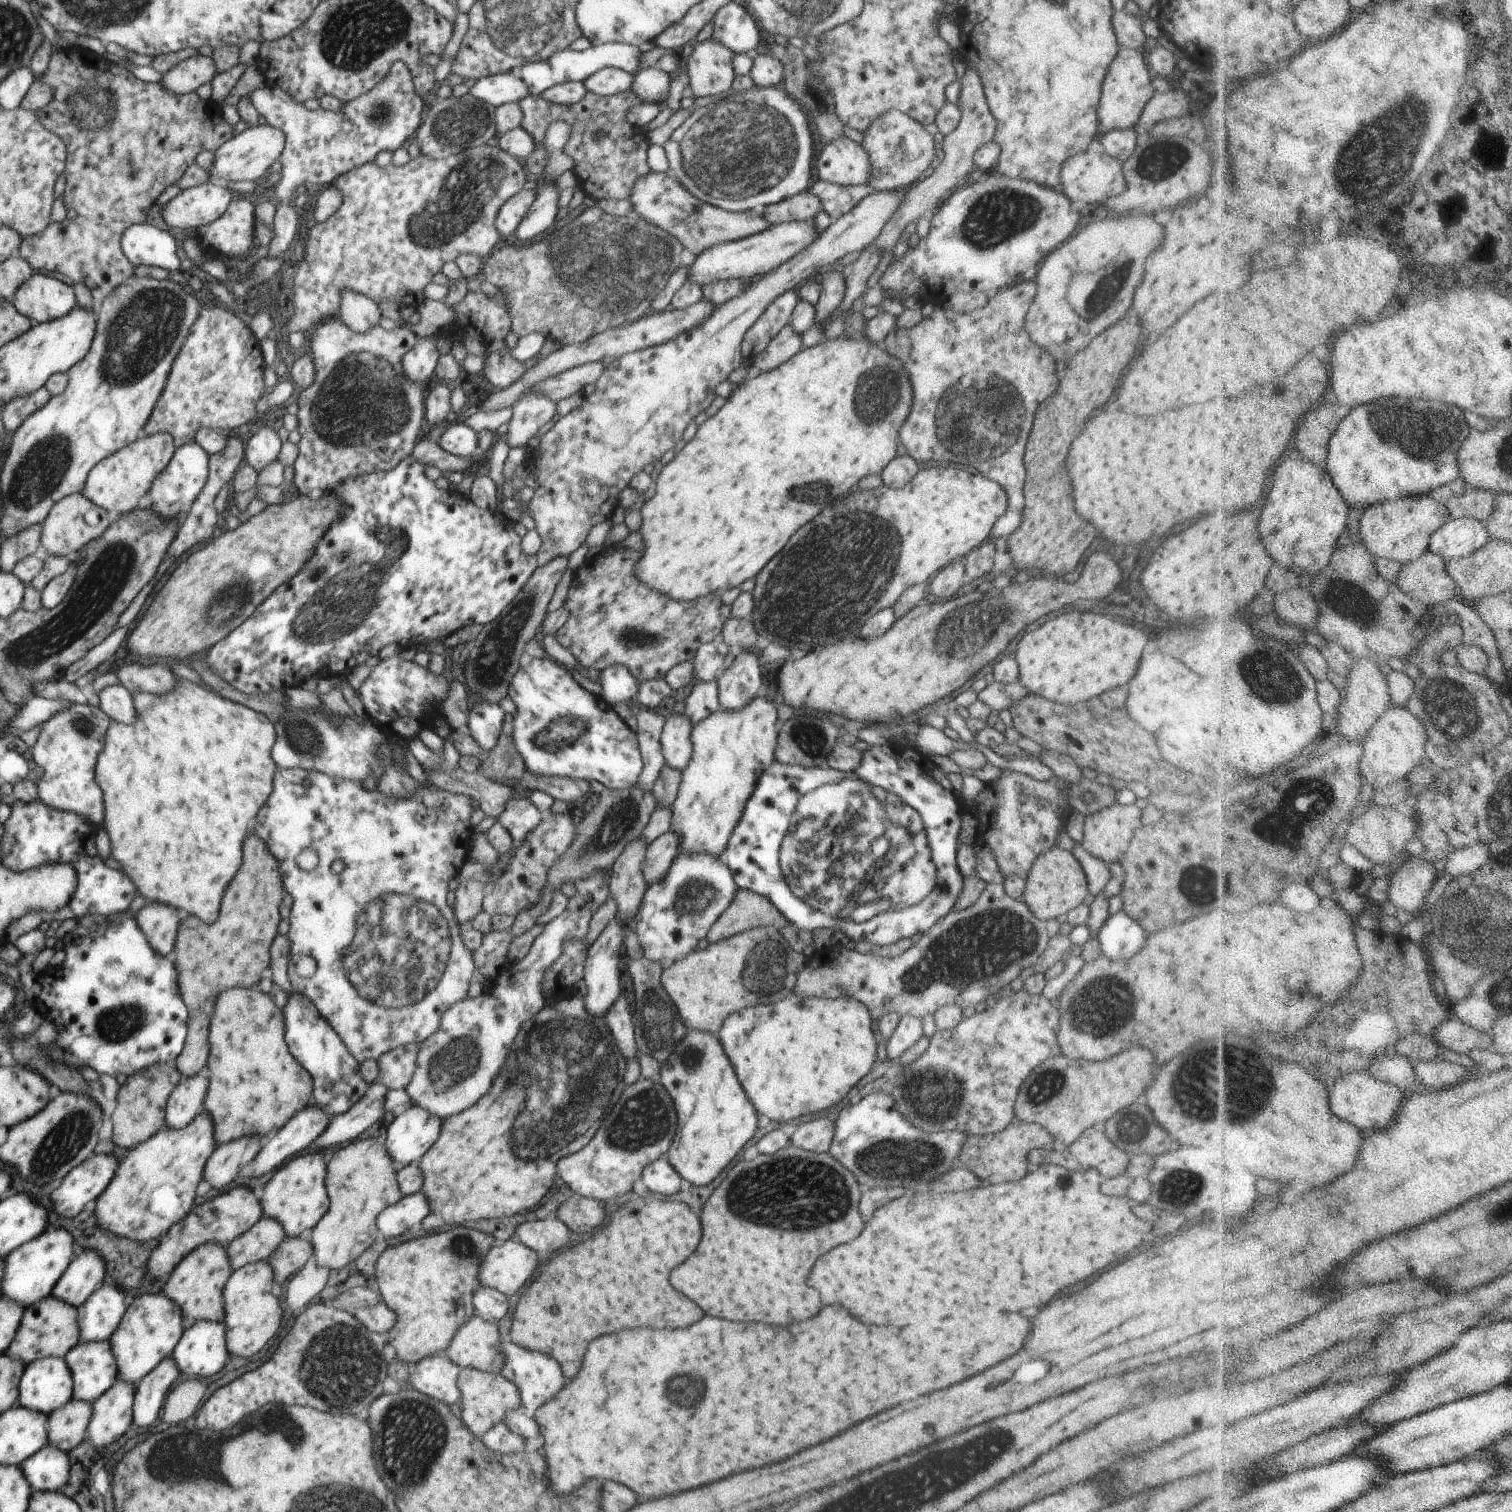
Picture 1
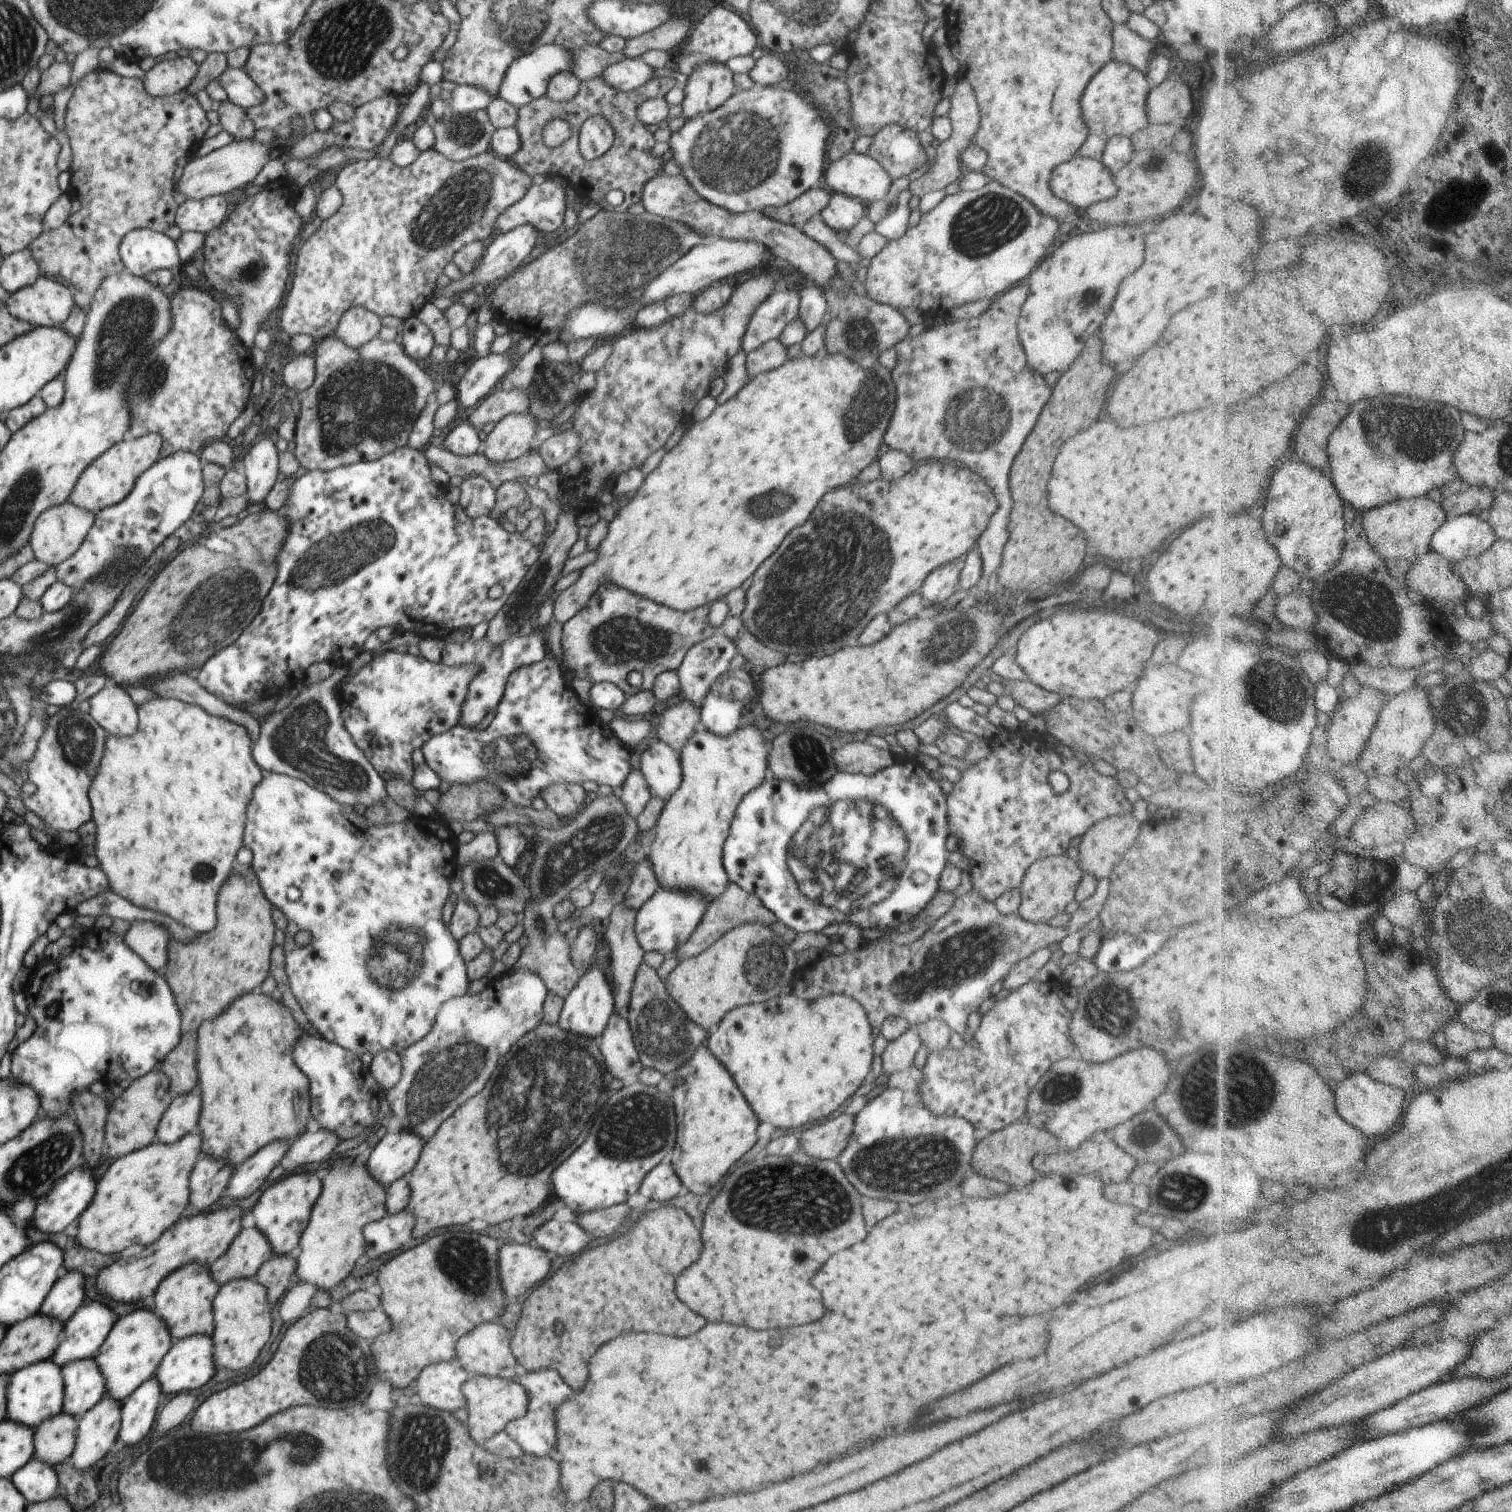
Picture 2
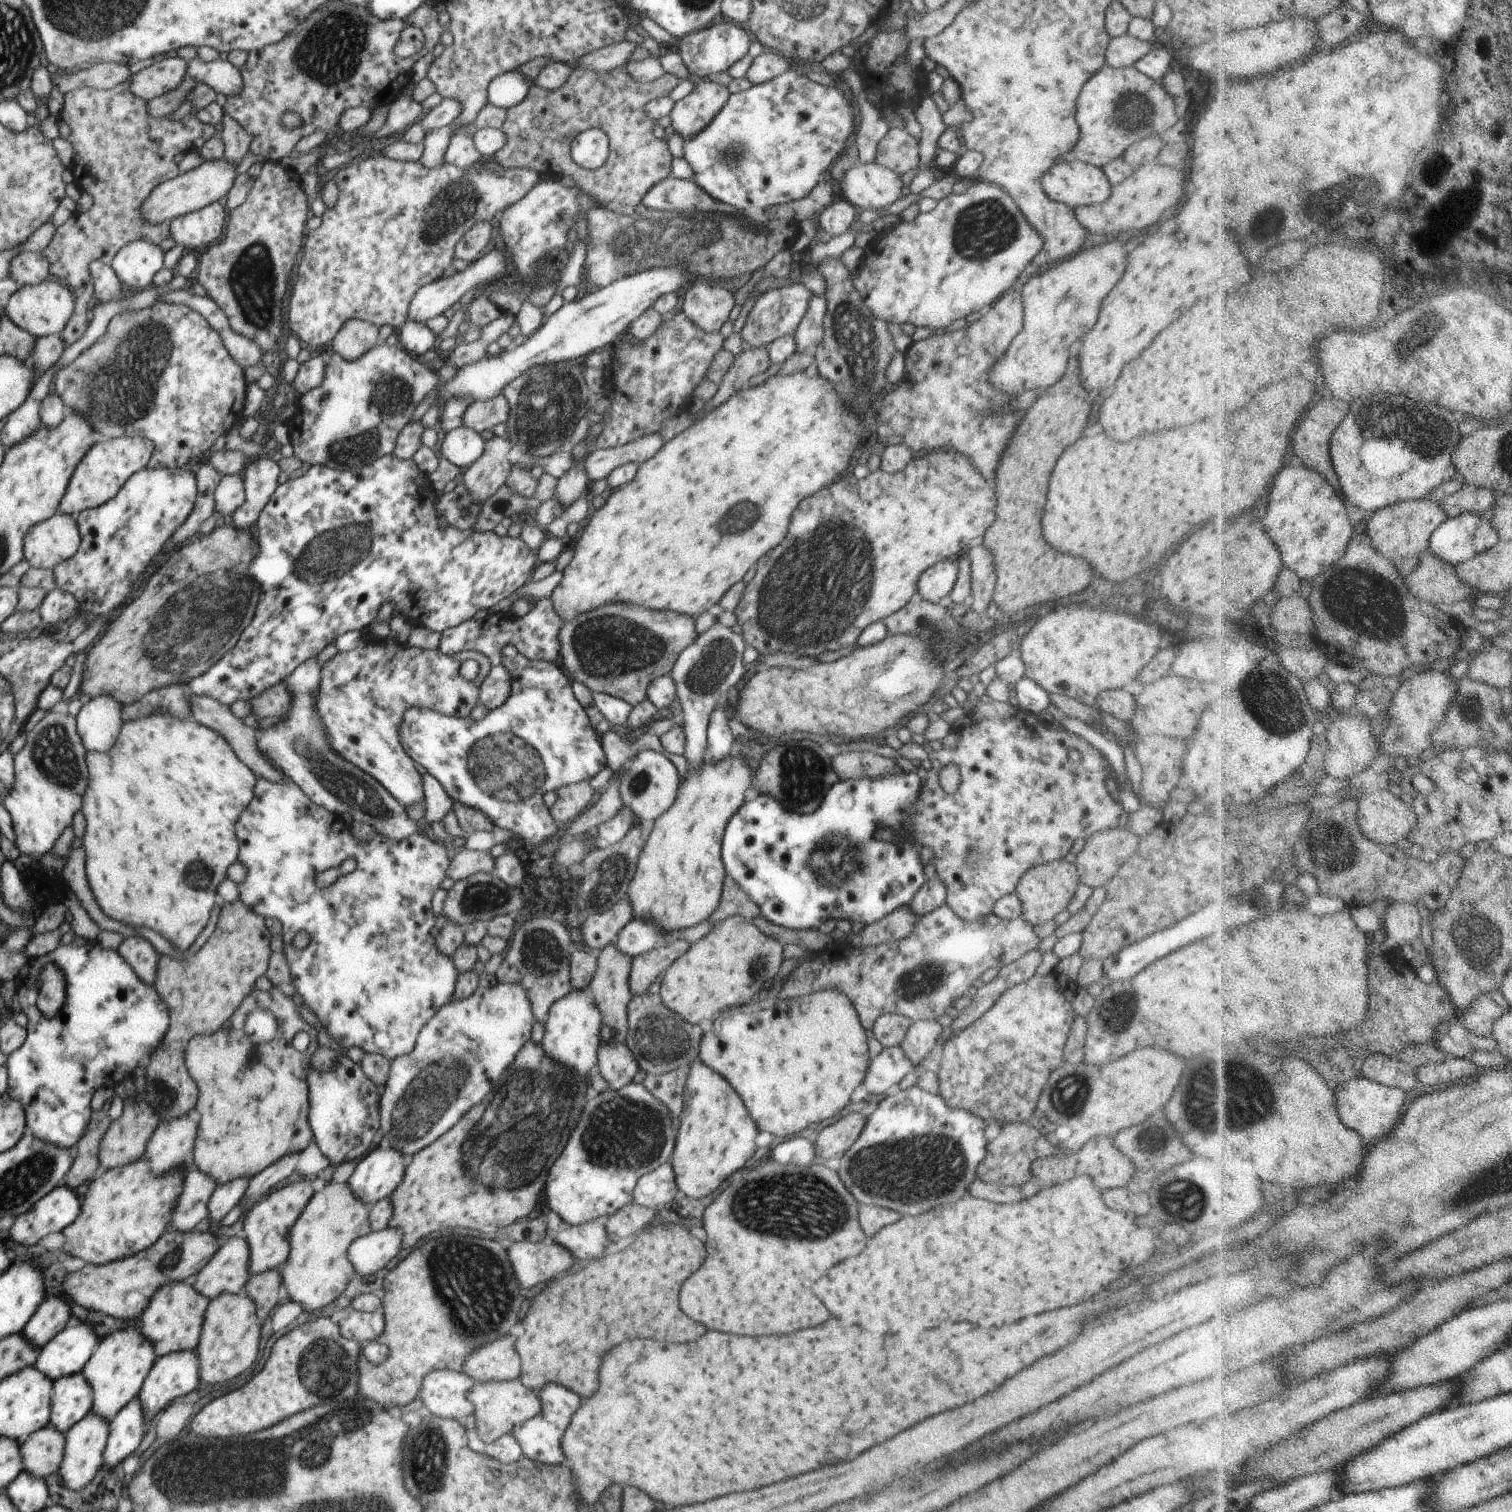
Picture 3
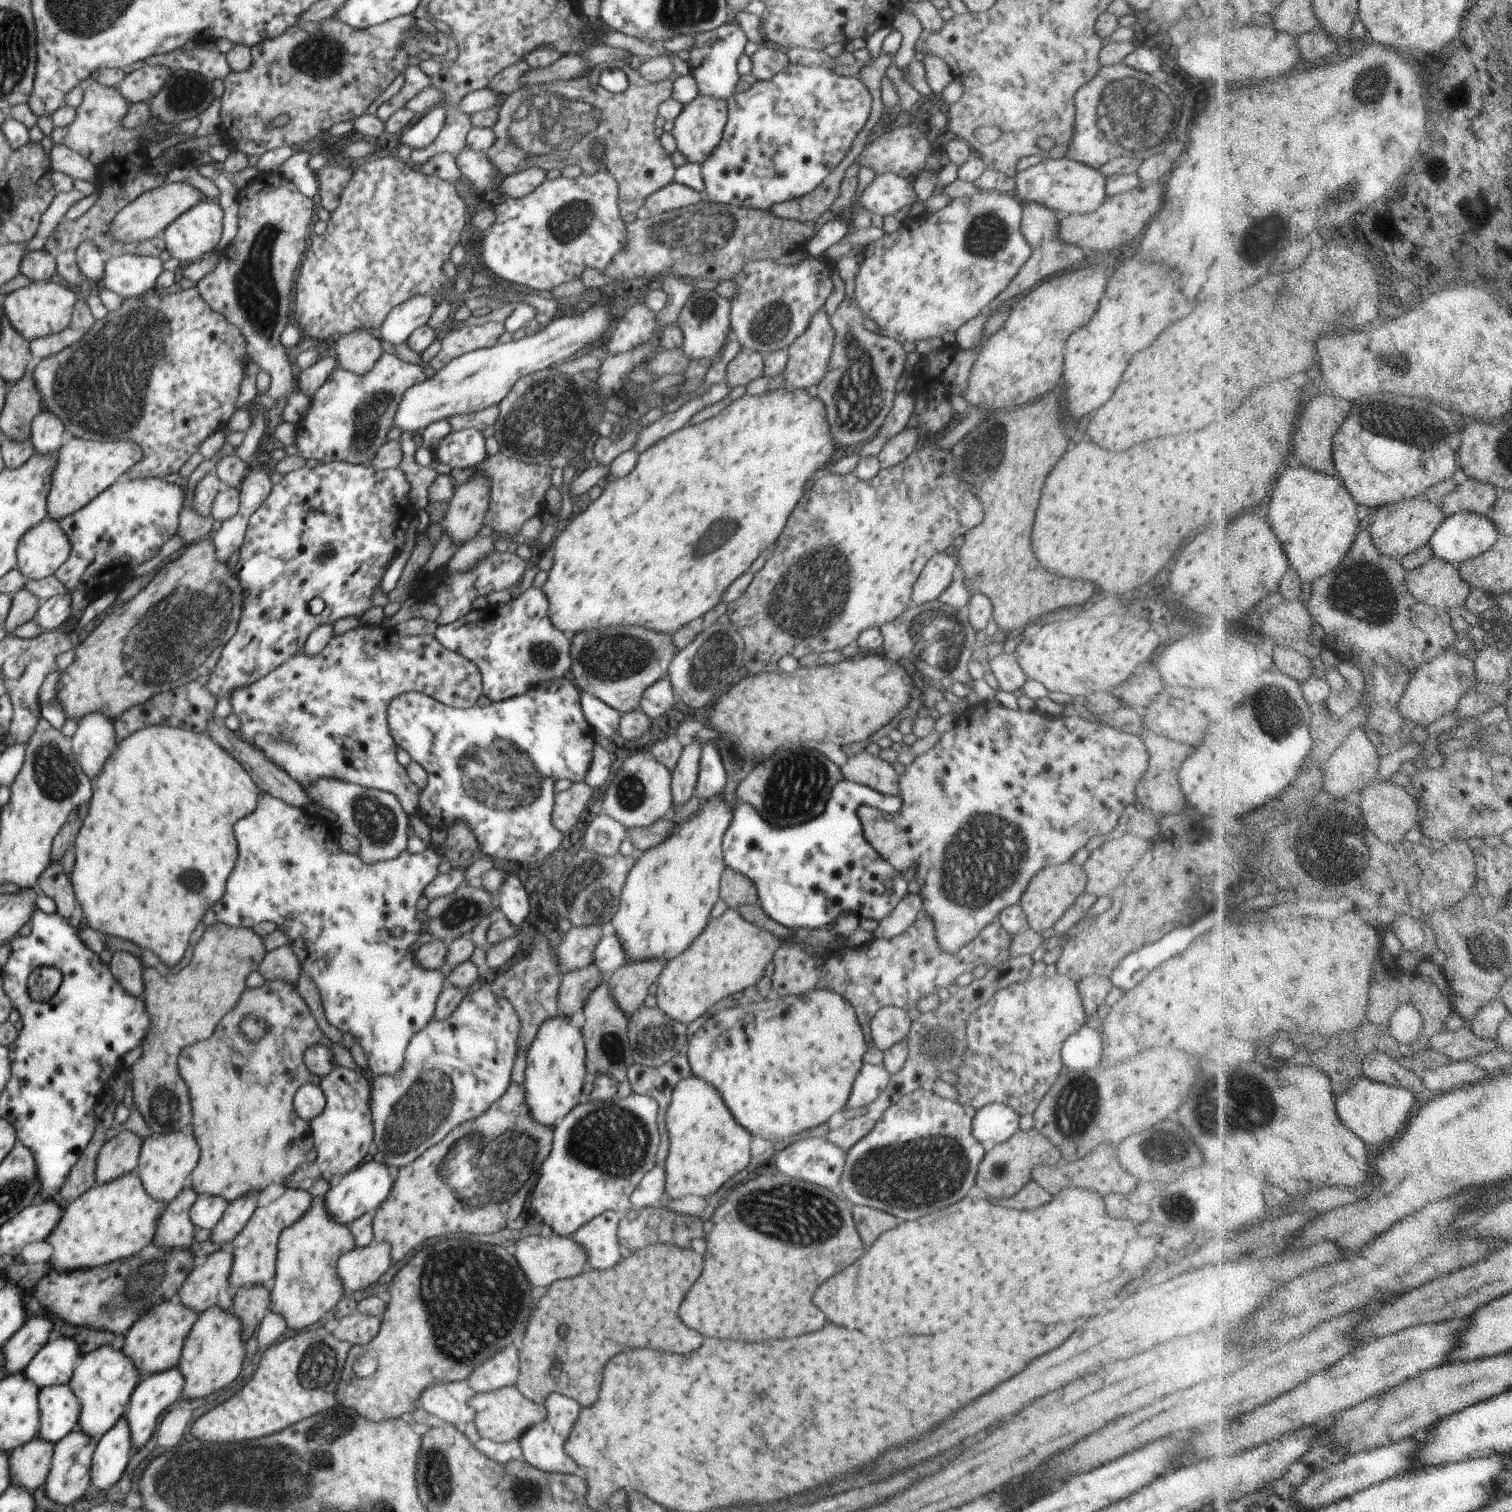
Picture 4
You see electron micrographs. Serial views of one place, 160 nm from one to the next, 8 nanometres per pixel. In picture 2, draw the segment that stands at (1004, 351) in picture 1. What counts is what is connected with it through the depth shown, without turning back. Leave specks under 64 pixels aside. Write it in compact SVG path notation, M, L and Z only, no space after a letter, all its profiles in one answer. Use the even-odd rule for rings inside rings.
M1016 284L978 318L946 323L938 320L931 329L894 346L897 363L891 375L897 397L883 443L904 451L916 462L956 462L977 472L998 496L1000 508L976 544L983 560L983 576L990 576L1001 565L1002 546L1009 537L1010 468L1052 394L1045 377L1028 368L1016 336L1016 322L1026 298L1028 284Z

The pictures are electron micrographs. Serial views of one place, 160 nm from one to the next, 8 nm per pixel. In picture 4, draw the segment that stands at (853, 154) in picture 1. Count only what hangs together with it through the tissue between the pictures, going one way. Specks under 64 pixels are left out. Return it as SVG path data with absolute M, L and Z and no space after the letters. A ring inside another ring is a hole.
M893 172L880 173L864 187L859 204L870 212L887 216L904 206L914 206L915 192L912 180Z

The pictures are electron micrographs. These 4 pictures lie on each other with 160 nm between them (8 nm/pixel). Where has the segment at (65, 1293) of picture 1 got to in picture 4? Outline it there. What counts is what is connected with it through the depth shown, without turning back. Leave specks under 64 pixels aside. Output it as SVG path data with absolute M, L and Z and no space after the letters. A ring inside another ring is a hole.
M48 1314L32 1316L1 1348L5 1356L7 1375L23 1372L34 1355L49 1341L52 1317Z

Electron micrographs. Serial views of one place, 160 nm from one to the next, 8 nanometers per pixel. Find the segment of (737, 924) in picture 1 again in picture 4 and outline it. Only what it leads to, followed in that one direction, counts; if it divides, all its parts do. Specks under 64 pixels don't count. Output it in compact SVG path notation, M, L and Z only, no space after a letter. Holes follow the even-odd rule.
M728 866L722 875L719 897L733 909L738 909L742 905L756 905L759 902L754 883ZM666 959L627 960L606 977L606 984L627 1018L643 1005L650 986L656 982L667 962Z

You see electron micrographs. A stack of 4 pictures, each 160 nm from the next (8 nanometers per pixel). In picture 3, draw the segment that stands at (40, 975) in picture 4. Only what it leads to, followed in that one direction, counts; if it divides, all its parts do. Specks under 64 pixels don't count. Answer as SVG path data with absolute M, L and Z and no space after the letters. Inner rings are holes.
M47 964L41 970L41 989L37 998L37 1007L47 1017L60 1014L66 998L66 983L59 968L54 964Z

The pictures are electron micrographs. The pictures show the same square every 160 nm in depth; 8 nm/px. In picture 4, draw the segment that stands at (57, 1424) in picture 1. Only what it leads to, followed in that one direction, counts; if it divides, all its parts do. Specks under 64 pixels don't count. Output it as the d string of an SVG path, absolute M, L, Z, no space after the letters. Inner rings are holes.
M36 1436L9 1453L9 1469L12 1485L24 1487L30 1492L45 1484L54 1444Z

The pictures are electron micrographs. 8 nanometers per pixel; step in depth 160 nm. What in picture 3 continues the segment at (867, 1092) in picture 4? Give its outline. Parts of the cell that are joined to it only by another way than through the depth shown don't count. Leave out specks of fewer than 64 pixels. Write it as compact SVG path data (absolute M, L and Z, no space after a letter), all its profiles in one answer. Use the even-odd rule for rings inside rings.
M900 1045L883 1049L870 1061L864 1082L868 1094L886 1092L914 1071L915 1066Z

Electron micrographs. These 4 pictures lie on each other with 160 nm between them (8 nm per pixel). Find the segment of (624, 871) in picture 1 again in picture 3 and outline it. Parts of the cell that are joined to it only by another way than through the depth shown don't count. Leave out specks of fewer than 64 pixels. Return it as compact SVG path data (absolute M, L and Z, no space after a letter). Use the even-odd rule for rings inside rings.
M614 943L603 946L596 952L597 969L586 990L595 1000L601 1012L601 1042L618 1041L625 1042L627 1038L627 1008L632 1000L633 992L630 990L629 976L633 958L629 954L623 953Z

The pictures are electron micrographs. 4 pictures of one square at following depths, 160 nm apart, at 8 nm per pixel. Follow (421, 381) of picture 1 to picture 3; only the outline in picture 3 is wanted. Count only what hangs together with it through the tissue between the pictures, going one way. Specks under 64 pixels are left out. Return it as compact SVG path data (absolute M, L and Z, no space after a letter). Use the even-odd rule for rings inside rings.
M415 320L406 321L398 331L398 342L416 358L435 346L436 335L426 325Z

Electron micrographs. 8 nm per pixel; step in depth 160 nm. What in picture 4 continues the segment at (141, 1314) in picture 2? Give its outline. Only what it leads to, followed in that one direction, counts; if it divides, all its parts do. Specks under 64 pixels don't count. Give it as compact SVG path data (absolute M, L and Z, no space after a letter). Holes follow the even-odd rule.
M104 1345L84 1354L77 1362L69 1387L74 1391L81 1404L77 1428L94 1440L106 1434L124 1416L134 1389L140 1382L139 1370L122 1349Z

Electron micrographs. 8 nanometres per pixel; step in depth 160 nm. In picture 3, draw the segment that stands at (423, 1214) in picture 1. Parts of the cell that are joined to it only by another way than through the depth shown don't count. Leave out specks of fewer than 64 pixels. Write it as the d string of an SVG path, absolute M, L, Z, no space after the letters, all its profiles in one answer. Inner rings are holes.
M386 1227L370 1231L356 1238L348 1247L348 1260L354 1265L355 1272L368 1276L382 1270L400 1252L403 1241L401 1228Z

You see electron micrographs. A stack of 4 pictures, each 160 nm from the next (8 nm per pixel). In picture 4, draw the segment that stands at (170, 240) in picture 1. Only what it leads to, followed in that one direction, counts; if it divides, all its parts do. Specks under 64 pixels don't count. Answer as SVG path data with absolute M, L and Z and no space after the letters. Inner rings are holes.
M122 253L105 262L102 280L108 290L125 299L137 297L155 288L162 263L159 257Z

